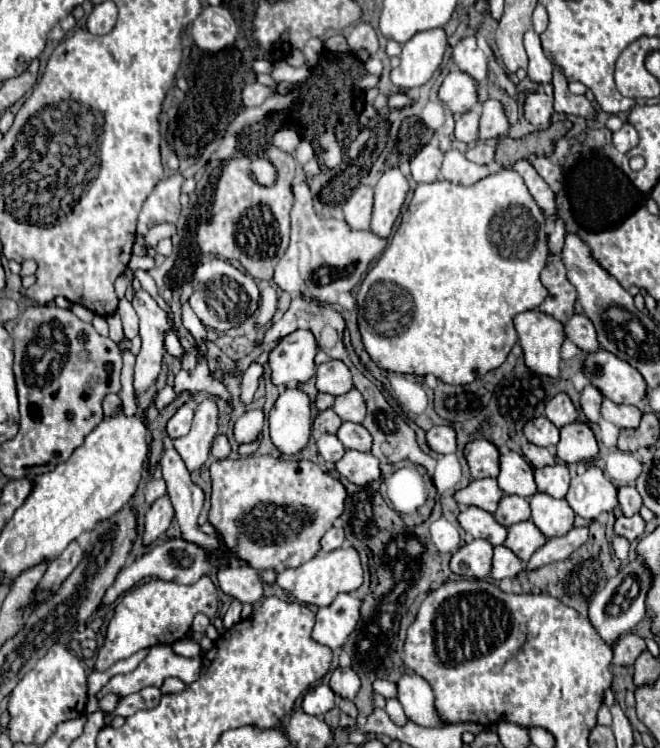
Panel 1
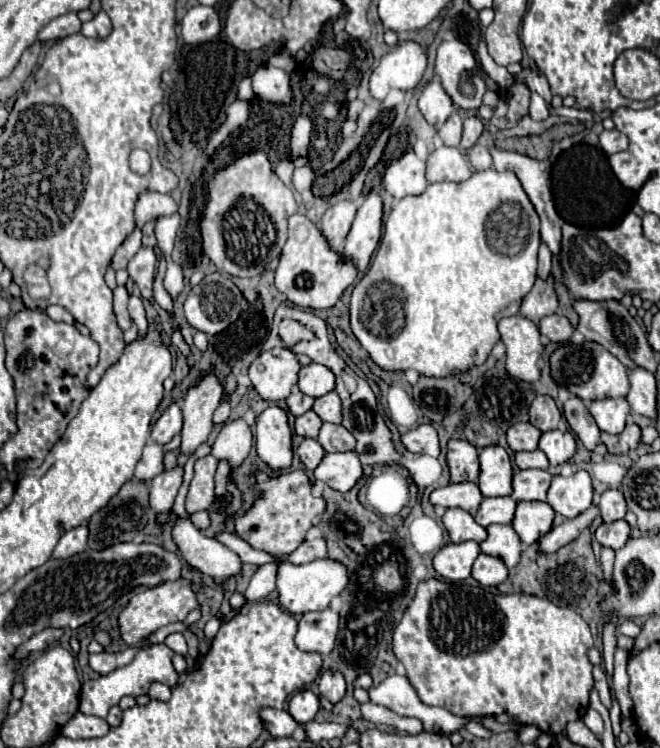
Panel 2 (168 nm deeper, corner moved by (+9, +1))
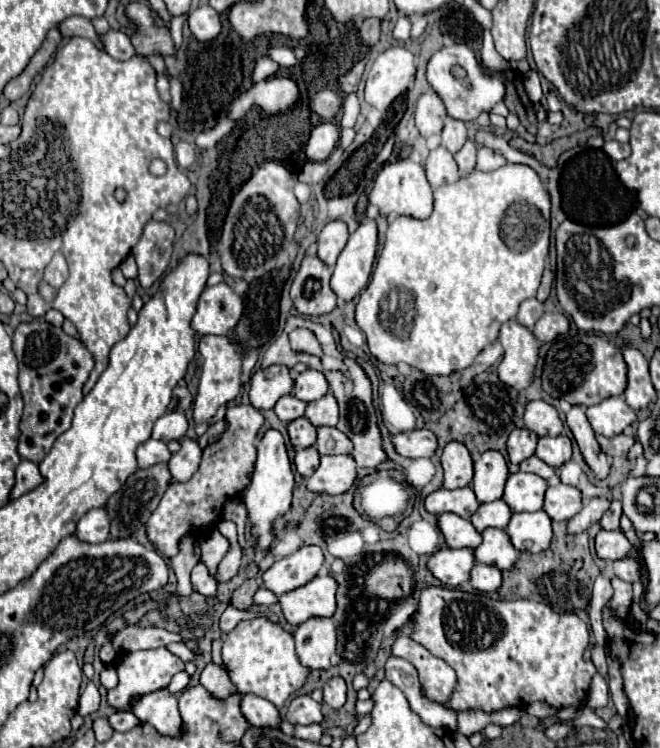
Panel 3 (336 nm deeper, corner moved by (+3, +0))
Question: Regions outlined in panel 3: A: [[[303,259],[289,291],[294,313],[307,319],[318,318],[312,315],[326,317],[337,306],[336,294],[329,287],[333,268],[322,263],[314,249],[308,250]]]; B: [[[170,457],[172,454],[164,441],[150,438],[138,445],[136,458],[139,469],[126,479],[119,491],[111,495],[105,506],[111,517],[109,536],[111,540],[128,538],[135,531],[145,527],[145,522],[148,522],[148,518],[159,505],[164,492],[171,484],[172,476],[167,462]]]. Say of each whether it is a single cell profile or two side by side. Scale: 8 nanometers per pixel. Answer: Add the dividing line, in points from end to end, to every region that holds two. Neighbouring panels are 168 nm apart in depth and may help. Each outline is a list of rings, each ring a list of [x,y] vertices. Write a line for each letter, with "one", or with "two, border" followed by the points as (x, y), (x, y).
A: one
B: two, border (166, 462), (156, 462), (139, 469)

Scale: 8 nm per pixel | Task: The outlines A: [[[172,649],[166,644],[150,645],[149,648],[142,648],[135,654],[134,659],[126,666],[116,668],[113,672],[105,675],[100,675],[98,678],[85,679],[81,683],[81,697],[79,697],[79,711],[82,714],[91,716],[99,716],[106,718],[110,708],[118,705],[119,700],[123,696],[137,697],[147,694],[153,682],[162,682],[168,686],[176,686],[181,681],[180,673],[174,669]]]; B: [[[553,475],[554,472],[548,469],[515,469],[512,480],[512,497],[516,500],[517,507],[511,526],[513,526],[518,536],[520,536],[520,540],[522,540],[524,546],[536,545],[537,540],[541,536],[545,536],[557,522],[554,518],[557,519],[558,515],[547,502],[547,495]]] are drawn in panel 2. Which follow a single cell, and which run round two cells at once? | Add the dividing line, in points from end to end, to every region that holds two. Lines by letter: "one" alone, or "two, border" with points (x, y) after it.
A: one
B: two, border (546, 501), (521, 500), (517, 503)

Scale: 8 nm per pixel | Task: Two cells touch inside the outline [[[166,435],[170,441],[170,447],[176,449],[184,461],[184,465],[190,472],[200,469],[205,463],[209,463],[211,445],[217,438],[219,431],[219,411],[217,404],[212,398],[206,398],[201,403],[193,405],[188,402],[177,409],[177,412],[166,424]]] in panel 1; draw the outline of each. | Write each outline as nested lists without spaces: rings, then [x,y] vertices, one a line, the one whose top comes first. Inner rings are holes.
[[[206,398],[193,408],[194,417],[189,433],[170,441],[170,447],[176,449],[190,472],[209,463],[211,445],[219,431],[219,411],[212,398]]]
[[[188,402],[177,409],[177,412],[169,419],[166,424],[166,435],[167,439],[177,439],[183,437],[189,433],[192,420],[194,417],[193,403]]]

